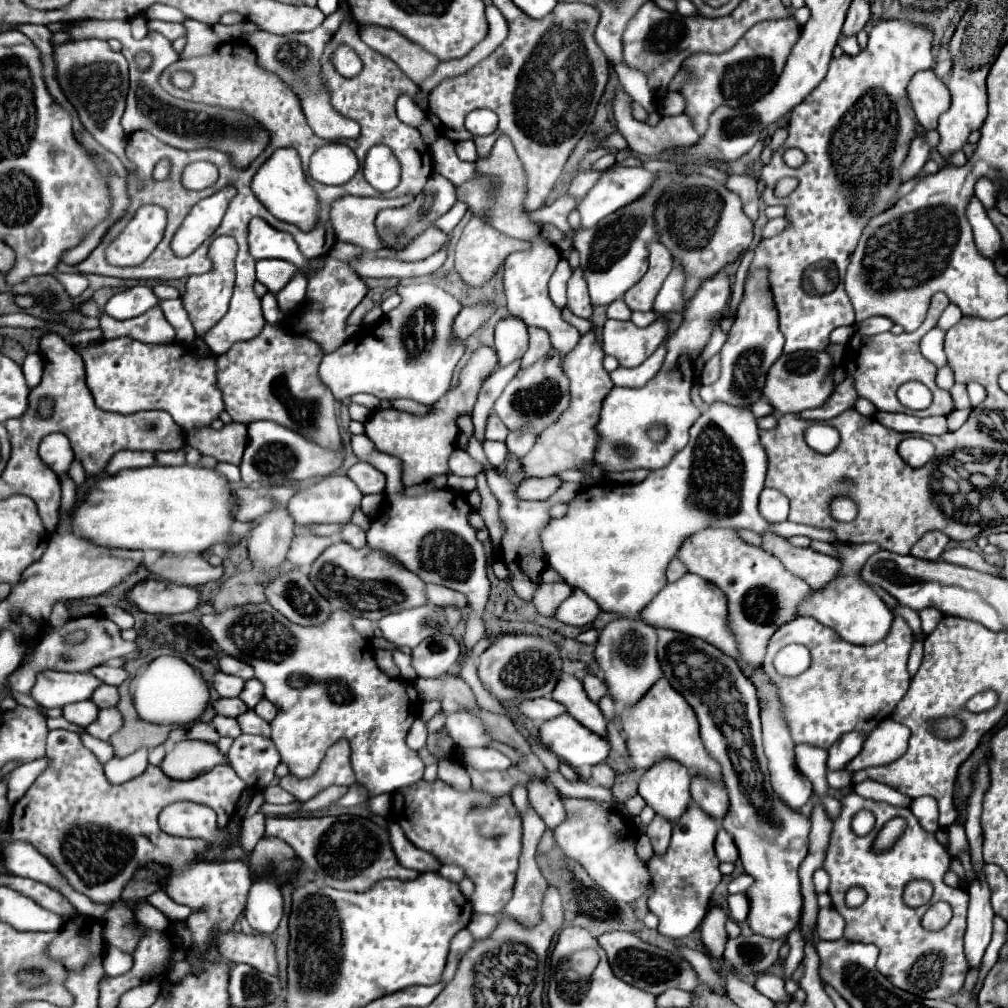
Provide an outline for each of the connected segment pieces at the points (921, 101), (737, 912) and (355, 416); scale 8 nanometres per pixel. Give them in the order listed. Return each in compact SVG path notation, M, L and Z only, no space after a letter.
M924 70L910 78L906 94L916 112L918 122L926 130L936 130L938 116L950 106L950 92L946 90L944 82L938 80L932 70Z
M732 894L728 898L728 906L730 906L730 918L734 922L744 922L748 918L748 912L750 912L750 900L746 894Z
M350 404L350 418L352 420L358 420L358 422L366 422L370 418L370 410L366 406L360 406L360 404Z

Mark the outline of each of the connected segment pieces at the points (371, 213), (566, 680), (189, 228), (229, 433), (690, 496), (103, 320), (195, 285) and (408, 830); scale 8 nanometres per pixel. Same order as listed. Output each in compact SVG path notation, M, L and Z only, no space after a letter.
M342 196L330 204L330 222L336 232L336 238L342 242L352 242L366 252L382 248L382 238L374 226L374 218L382 208L396 208L408 204L412 198L356 198Z
M562 674L552 698L560 704L566 706L566 710L570 712L570 716L574 716L582 726L586 726L590 732L596 732L598 736L606 738L606 718L602 716L600 708L590 702L590 698L586 698L586 692L582 688L582 682L574 676Z
M232 186L200 200L190 214L184 218L182 226L176 230L174 238L172 238L172 250L178 256L188 256L192 254L204 240L208 240L216 228L222 222L222 216L228 208L228 202L232 200L232 196L236 194L236 190Z
M240 422L224 424L222 430L214 430L210 426L194 428L186 434L186 444L196 448L204 456L212 456L218 462L230 462L240 466L242 454L246 448L248 426Z
M712 402L690 428L690 442L680 450L666 468L652 470L640 484L612 484L598 482L582 486L562 518L552 518L542 528L542 548L548 564L572 586L586 592L600 610L616 612L628 618L638 618L638 612L664 588L666 566L676 556L680 544L694 532L706 526L720 528L748 528L758 532L774 532L778 536L808 536L814 538L816 530L794 522L780 522L770 526L758 512L758 494L764 488L766 452L760 444L756 418L748 408Z
M154 308L148 310L146 314L130 320L116 320L106 314L100 316L100 328L106 338L116 338L116 336L130 336L134 340L142 340L146 344L166 344L174 340L172 326L166 322L162 310Z
M216 236L208 248L208 256L212 260L212 270L206 274L190 276L186 282L186 292L182 296L182 304L194 324L196 336L202 338L212 326L216 326L222 316L228 312L228 302L232 298L234 288L234 258L236 258L236 242L230 236Z
M418 780L416 784L400 788L392 794L392 818L398 818L400 828L416 848L430 852L434 858L440 860L440 864L456 864L464 868L464 874L474 882L474 892L468 898L474 912L500 914L504 910L514 890L518 858L522 852L522 820L510 796L490 798L490 794L482 794L472 788L460 792L442 780Z

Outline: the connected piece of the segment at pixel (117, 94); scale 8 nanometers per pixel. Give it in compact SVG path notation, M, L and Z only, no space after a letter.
M68 40L54 46L54 64L58 74L58 84L68 96L70 104L76 108L82 126L100 142L106 150L114 152L126 168L132 172L136 167L125 156L124 138L126 132L120 126L120 118L126 108L128 94L128 62L120 52L114 52L106 40Z

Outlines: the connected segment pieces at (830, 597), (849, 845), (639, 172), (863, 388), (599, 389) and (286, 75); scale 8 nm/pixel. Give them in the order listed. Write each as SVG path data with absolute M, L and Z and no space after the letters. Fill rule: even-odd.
M838 540L832 544L838 550L838 562L842 562L842 574L838 574L838 578L834 578L834 582L830 582L830 586L822 588L822 590L812 590L810 598L806 598L806 602L802 602L802 606L798 606L798 616L816 618L824 626L830 626L846 642L874 644L888 634L890 624L894 620L890 608L882 602L882 598L878 598L876 590L870 588L870 584L866 584L860 576L860 570L864 566L866 558L870 554L878 552L880 546L876 546L876 544L854 546L854 544L842 544Z
M854 792L846 794L842 800L840 816L832 822L832 834L830 844L824 858L824 870L830 876L830 888L828 894L832 898L832 906L842 914L846 920L844 938L852 942L866 942L874 944L880 950L878 956L878 972L890 978L894 986L900 990L918 994L922 998L948 998L956 994L966 978L968 964L964 956L964 932L966 932L966 910L968 910L968 894L960 888L950 888L942 882L944 874L950 868L950 856L944 850L944 846L936 840L932 832L926 832L920 822L914 818L910 808L898 808L886 802L866 800ZM858 810L870 810L876 816L876 826L868 836L856 836L850 828L850 820ZM892 818L904 818L906 828L902 836L894 842L892 848L876 852L874 840L882 826ZM912 880L928 880L934 886L934 894L928 904L910 908L902 900L904 886ZM860 886L864 888L866 902L858 908L848 908L844 902L844 896L850 888ZM938 900L948 902L954 910L952 920L942 930L926 930L922 926L922 916L928 910L928 906L936 904Z
M612 166L604 172L600 172L598 182L592 186L592 190L580 200L578 204L578 212L582 218L582 226L580 228L592 228L596 226L604 216L616 212L618 208L626 206L628 202L634 202L636 198L640 198L654 182L654 174L644 170L644 168L628 168L628 166Z
M938 292L932 296L932 302L930 302L930 310L928 310L928 318L922 322L922 326L918 330L914 330L912 333L903 332L900 335L893 334L891 332L881 333L872 337L862 338L859 333L855 333L848 347L861 347L858 351L848 351L850 355L855 356L855 360L847 360L853 363L843 363L845 369L850 373L850 376L854 378L854 388L858 392L858 396L870 400L878 410L884 410L884 412L906 412L910 408L902 406L900 400L896 398L896 390L900 384L908 382L908 380L918 380L922 384L926 384L932 394L934 394L934 400L932 404L926 408L926 410L912 410L912 414L916 416L938 416L938 414L944 414L948 416L950 412L954 412L954 400L950 396L948 390L942 390L936 386L936 366L926 360L922 354L920 354L920 340L926 332L930 332L936 324L938 324L938 318L940 314L944 312L944 308L950 304L948 296Z
M592 328L588 334L582 334L578 346L570 354L564 356L564 368L570 378L572 402L570 402L570 408L560 416L560 420L556 424L552 424L550 428L546 428L538 436L534 448L522 458L522 466L528 476L546 478L560 470L580 468L582 462L594 458L594 448L596 448L596 440L598 440L594 426L600 418L602 400L608 396L608 392L614 386L608 372L602 366L602 358L604 358L602 346L594 338L596 338L596 334Z
M338 9L333 14L326 16L323 23L318 28L314 28L312 32L276 36L276 34L270 34L264 30L256 30L256 40L254 40L254 52L258 54L258 64L262 68L268 68L270 72L276 72L284 82L288 82L288 85L292 86L295 94L300 96L308 126L316 136L320 136L327 143L344 142L344 140L354 139L360 134L358 124L348 124L348 120L344 116L330 110L328 98L326 98L322 84L318 80L318 72L320 72L318 60L320 60L324 44L332 37L326 30L338 30L344 18L344 10Z

